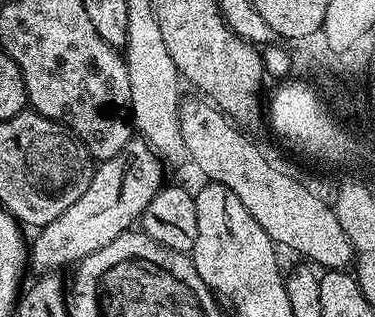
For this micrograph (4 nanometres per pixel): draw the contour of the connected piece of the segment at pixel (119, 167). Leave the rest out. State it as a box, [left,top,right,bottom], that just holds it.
[31,138,163,274]

